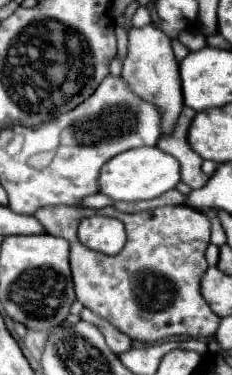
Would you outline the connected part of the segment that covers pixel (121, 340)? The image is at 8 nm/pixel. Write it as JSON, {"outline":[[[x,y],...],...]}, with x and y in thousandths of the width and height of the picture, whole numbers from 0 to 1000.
{"outline":[[[358,821],[358,827],[349,827],[349,853],[384,853],[392,864],[409,864],[409,869],[435,880],[435,891],[453,896],[461,923],[470,923],[496,944],[522,944],[522,939],[539,939],[547,928],[565,928],[565,912],[573,912],[573,907],[565,907],[547,891],[530,891],[522,880],[504,880],[496,869],[478,869],[461,853],[409,843],[392,827]]]}

